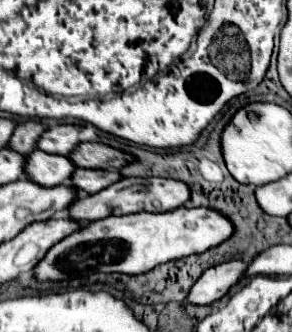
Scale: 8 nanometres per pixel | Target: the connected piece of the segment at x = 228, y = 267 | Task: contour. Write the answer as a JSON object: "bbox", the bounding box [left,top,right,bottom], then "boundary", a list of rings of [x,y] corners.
{"bbox":[189,261,249,305],"boundary":[[[227,261],[221,265],[209,267],[189,291],[189,303],[209,305],[221,299],[223,295],[227,295],[227,291],[233,285],[237,285],[243,279],[247,265],[249,263],[245,261]]]}

